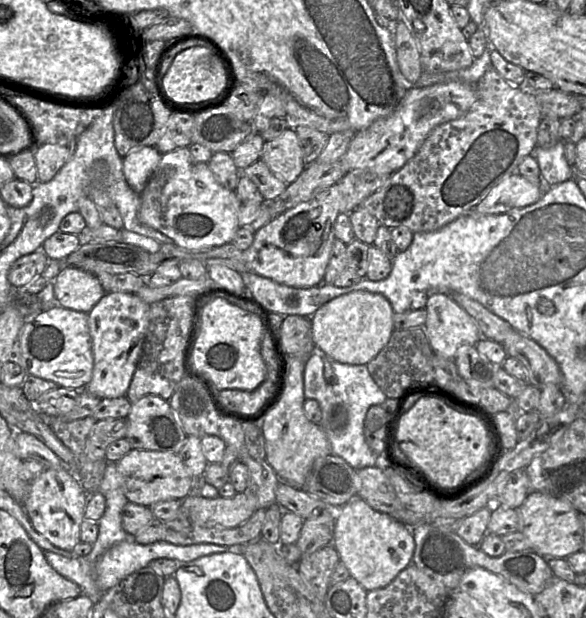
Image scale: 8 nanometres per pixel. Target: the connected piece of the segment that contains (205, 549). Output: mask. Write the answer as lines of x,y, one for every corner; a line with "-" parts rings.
127,538
113,545
101,556
95,566
95,581
101,593
105,593
123,578
148,566
153,560
168,558
179,562
190,562
203,556
226,552
229,552
229,546
215,544
193,544
180,546
164,541
142,545
136,543
133,538

